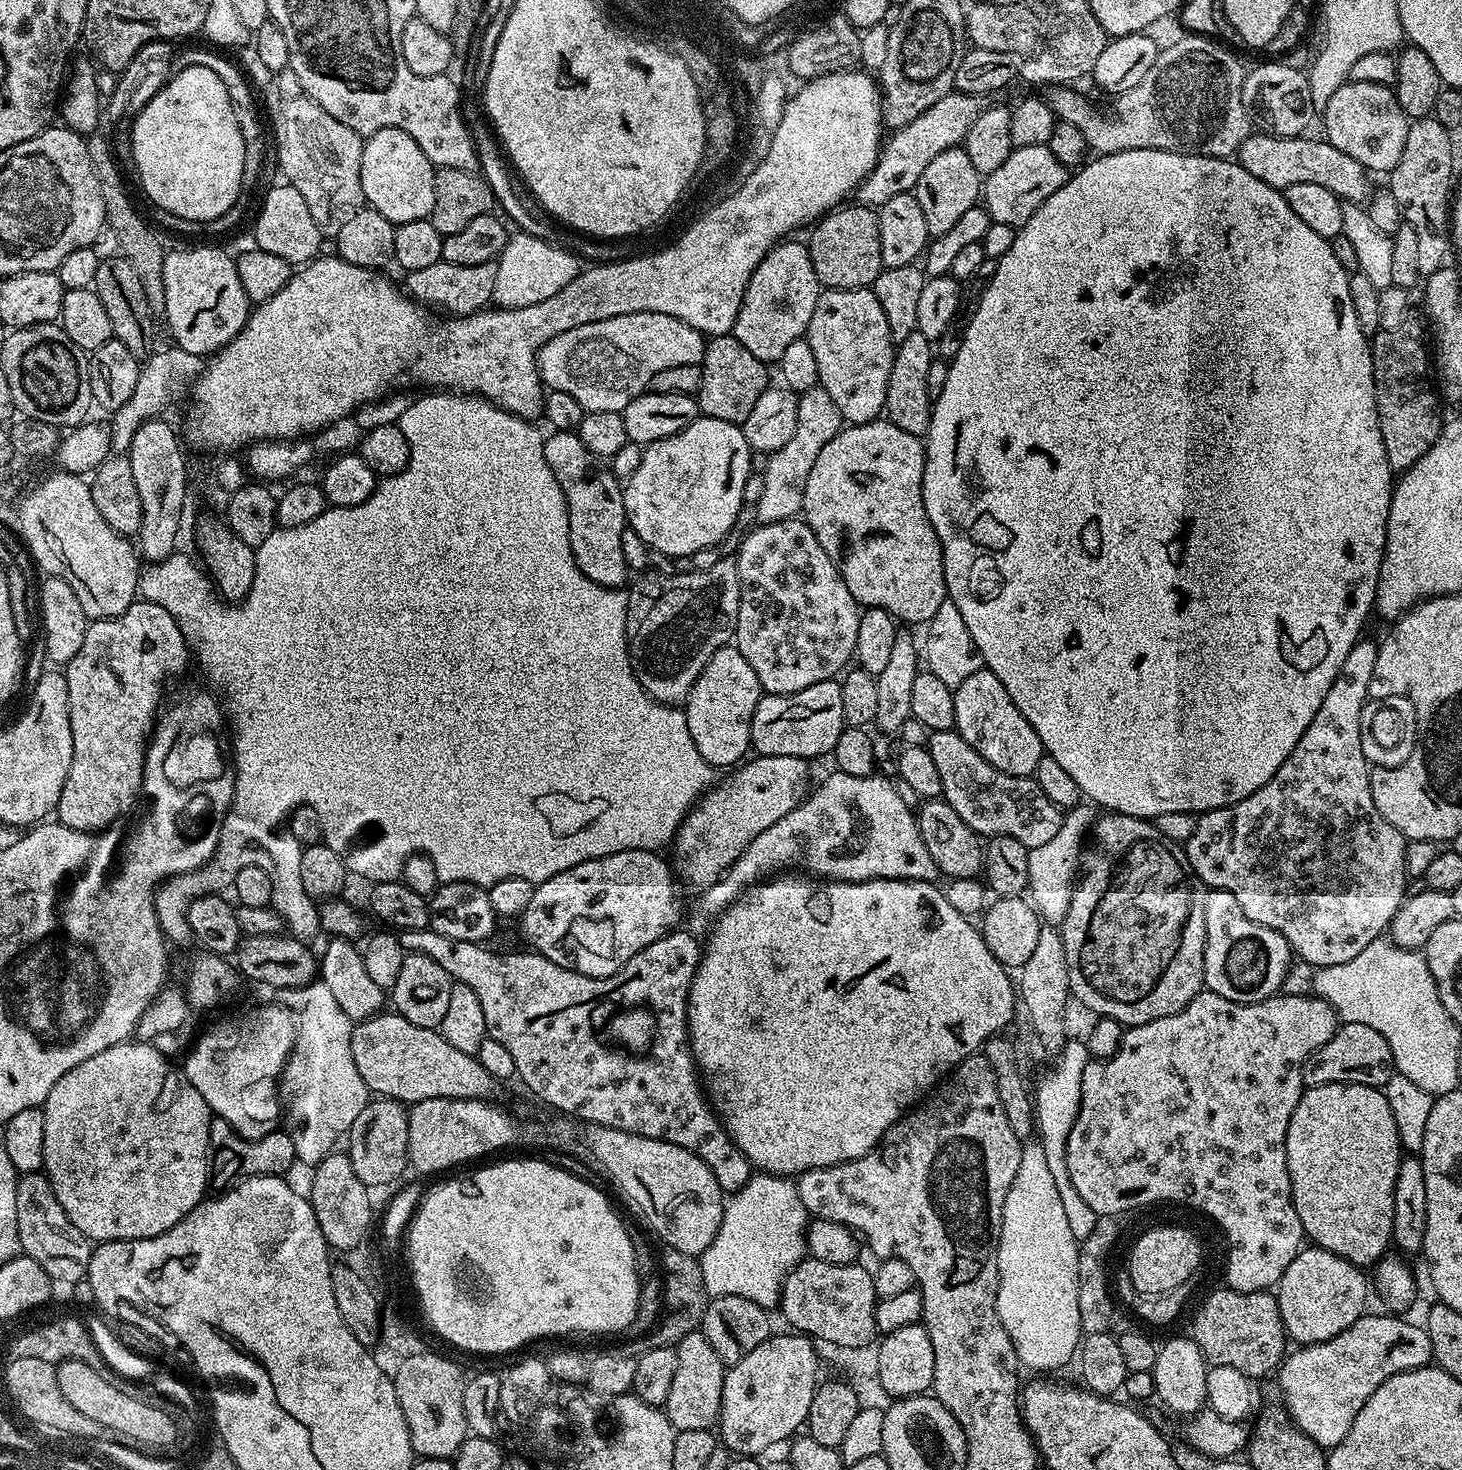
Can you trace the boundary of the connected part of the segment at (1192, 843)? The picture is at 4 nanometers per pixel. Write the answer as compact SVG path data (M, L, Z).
M1357 640L1350 654L1346 654L1346 662L1342 662L1342 670L1338 670L1330 690L1326 690L1314 722L1306 726L1306 734L1298 738L1298 746L1290 750L1274 778L1242 802L1199 813L1194 830L1183 845L1194 874L1198 874L1205 889L1234 894L1246 918L1278 930L1293 953L1312 964L1313 969L1338 966L1362 954L1370 942L1389 931L1392 919L1406 899L1406 841L1398 829L1378 814L1372 797L1370 765L1362 754L1360 715L1369 699L1374 662L1378 662L1377 641Z

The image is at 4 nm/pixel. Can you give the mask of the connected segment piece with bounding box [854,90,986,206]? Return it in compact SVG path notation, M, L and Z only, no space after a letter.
M953 90L938 98L938 102L930 106L930 110L922 110L922 114L914 118L914 122L895 129L889 135L892 137L883 141L876 164L857 186L854 193L855 203L879 206L894 198L894 194L912 192L918 178L922 178L926 166L930 166L930 162L934 162L934 158L942 154L942 150L963 145L970 126L974 126L978 114L982 114L985 107L985 97Z

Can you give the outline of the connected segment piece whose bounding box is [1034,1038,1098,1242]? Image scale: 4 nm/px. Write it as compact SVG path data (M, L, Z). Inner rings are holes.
M1070 1038L1064 1043L1064 1048L1051 1061L1052 1069L1034 1086L1035 1131L1038 1142L1046 1153L1046 1163L1058 1186L1058 1194L1062 1198L1062 1207L1066 1214L1070 1234L1079 1242L1090 1238L1090 1230L1094 1230L1097 1215L1086 1201L1074 1190L1074 1182L1070 1182L1070 1170L1066 1166L1066 1146L1070 1138L1070 1130L1074 1130L1076 1115L1082 1102L1082 1074L1090 1062L1088 1045L1083 1039ZM1040 1134L1040 1136L1039 1136Z

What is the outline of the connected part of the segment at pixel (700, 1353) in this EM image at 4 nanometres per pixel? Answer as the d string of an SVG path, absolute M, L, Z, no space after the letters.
M700 1330L686 1334L686 1338L682 1338L682 1342L677 1344L675 1349L678 1354L678 1366L674 1370L674 1382L670 1385L668 1397L662 1406L663 1410L677 1432L702 1430L703 1428L711 1429L720 1418L722 1386L724 1385L724 1373L726 1371L725 1362L722 1358L718 1358L714 1346L710 1346L710 1342L706 1340L703 1331Z

